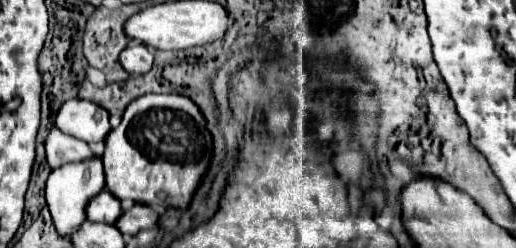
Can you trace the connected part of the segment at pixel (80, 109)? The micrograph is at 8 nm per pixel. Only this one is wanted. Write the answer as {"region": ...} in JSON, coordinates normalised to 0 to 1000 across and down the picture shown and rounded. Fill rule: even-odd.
{"region":[[[140,395],[116,427],[109,516],[171,581],[190,581],[202,573],[213,532],[209,452],[174,403]]]}

